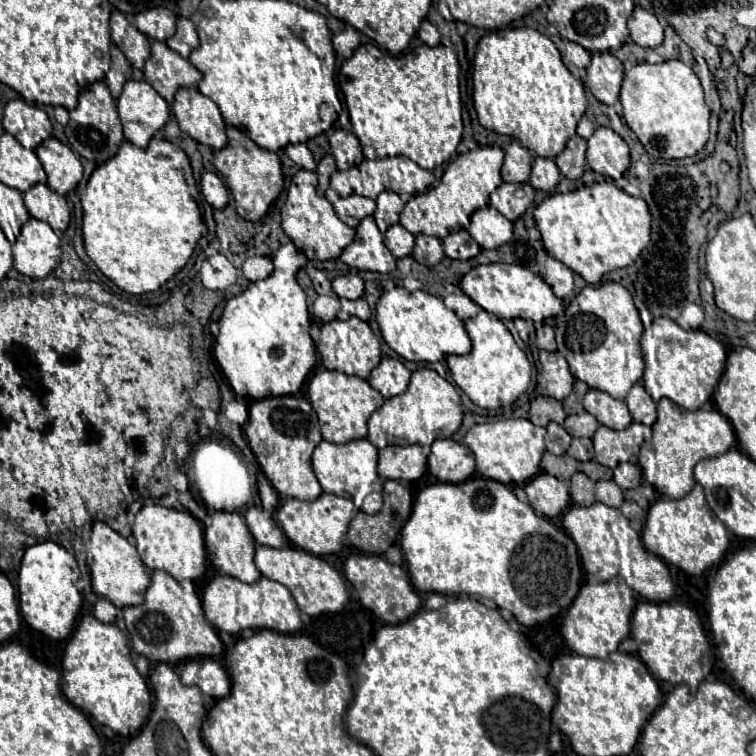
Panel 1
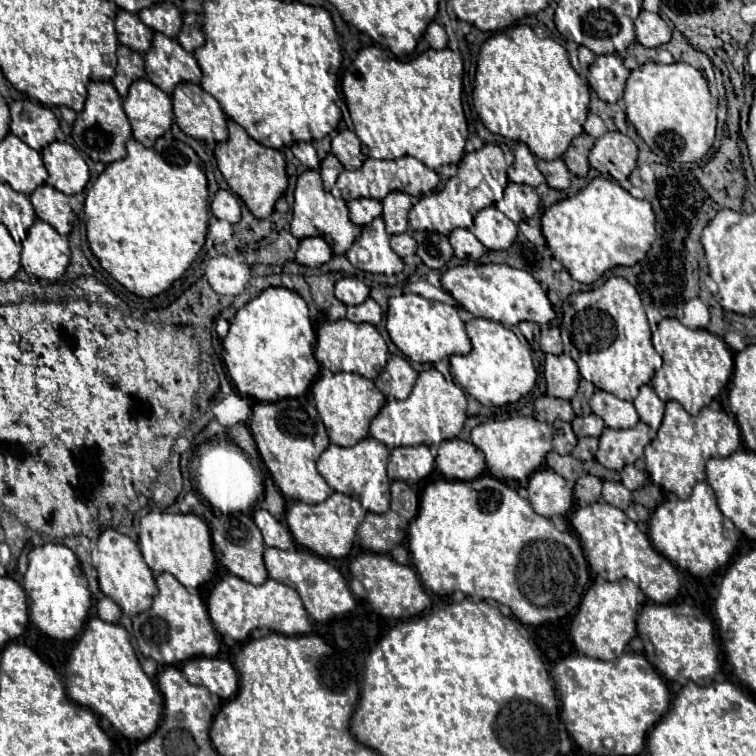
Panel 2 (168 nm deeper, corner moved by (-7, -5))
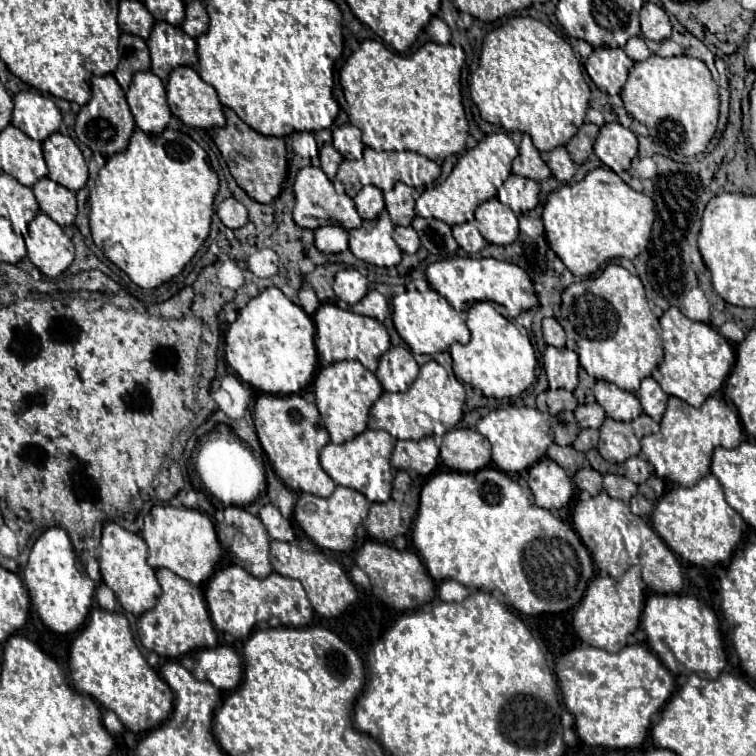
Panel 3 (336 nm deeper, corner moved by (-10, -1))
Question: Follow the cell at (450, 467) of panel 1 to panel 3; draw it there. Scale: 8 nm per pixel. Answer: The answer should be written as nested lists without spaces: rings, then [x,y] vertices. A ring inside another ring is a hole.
[[[454,428],[442,438],[440,458],[456,472],[478,472],[492,460],[490,442],[474,430]]]

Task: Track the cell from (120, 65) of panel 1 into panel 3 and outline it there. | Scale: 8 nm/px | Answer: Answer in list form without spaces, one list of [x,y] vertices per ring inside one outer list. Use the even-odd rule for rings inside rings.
[[[122,34],[120,36],[120,64],[114,72],[114,78],[126,92],[132,82],[132,76],[144,70],[150,70],[150,54],[148,54],[146,42],[140,36]]]

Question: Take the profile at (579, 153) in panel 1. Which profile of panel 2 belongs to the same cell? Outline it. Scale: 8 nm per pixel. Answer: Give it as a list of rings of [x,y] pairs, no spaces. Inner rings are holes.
[[[583,132],[583,134],[579,134],[575,140],[571,140],[571,144],[569,144],[563,160],[565,160],[567,168],[569,168],[575,176],[579,176],[579,178],[587,176],[587,170],[589,170],[587,156],[589,156],[589,150],[593,148],[594,144],[595,138],[589,136],[587,132]]]

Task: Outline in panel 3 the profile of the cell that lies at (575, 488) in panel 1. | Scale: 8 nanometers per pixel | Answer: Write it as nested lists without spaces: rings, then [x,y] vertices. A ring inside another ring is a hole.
[[[582,468],[582,470],[578,470],[576,476],[574,476],[574,484],[576,484],[580,490],[596,496],[596,494],[602,490],[602,474],[596,472],[596,470],[592,470],[592,468]]]

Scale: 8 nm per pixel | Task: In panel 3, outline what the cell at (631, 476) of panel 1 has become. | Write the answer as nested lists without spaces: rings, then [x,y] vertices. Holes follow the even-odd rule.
[[[630,458],[625,463],[624,476],[634,480],[634,484],[642,484],[650,477],[650,466],[638,458]]]

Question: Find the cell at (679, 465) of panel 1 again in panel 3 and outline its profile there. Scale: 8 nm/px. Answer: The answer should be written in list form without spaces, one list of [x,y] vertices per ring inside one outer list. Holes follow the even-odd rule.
[[[670,398],[660,430],[642,440],[642,454],[654,466],[656,476],[680,486],[694,486],[710,474],[710,458],[716,448],[736,448],[742,442],[742,424],[724,400],[708,398],[700,408],[692,408],[680,398]]]

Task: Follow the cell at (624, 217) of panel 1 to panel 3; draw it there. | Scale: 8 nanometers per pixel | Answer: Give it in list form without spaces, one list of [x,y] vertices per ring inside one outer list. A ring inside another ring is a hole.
[[[602,166],[584,180],[564,184],[548,196],[542,212],[546,238],[556,256],[574,276],[590,276],[610,258],[636,258],[650,242],[654,202],[632,190],[618,174]]]

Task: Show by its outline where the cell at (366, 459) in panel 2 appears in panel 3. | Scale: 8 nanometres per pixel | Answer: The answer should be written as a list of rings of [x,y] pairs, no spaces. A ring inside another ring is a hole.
[[[364,430],[354,440],[346,444],[328,444],[320,452],[320,464],[326,470],[326,474],[334,480],[338,486],[346,486],[352,490],[362,492],[370,502],[388,502],[392,492],[392,466],[390,466],[390,454],[394,448],[394,440],[388,432],[382,430]]]

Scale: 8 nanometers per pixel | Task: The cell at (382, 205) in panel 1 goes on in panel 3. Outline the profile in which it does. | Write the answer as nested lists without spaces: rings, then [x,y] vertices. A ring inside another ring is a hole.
[[[396,184],[390,192],[384,192],[386,210],[396,226],[410,226],[414,214],[414,190],[406,184]]]

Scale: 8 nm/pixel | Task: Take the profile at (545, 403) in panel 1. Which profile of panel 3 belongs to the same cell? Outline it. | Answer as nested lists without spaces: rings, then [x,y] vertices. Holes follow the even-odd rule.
[[[546,390],[536,396],[536,406],[542,412],[558,414],[562,410],[574,410],[576,398],[572,392],[566,392],[566,390]]]

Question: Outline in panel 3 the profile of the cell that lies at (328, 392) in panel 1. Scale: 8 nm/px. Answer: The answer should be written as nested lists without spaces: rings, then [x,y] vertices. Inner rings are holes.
[[[336,362],[336,364],[324,366],[318,372],[314,380],[316,406],[334,444],[344,444],[366,430],[370,406],[380,398],[382,392],[384,390],[378,378],[360,362]]]

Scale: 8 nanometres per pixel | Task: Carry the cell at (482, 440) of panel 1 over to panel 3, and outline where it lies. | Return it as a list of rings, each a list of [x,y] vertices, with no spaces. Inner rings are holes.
[[[526,406],[492,410],[484,418],[480,418],[476,430],[490,440],[492,460],[502,472],[518,472],[518,474],[526,472],[532,464],[536,464],[546,456],[548,446],[554,442],[550,414],[538,412],[536,408],[526,408]]]

